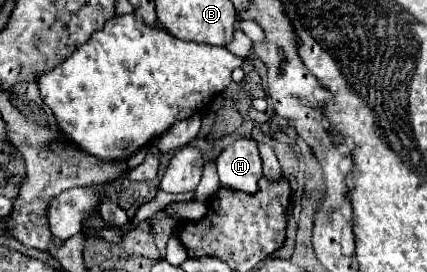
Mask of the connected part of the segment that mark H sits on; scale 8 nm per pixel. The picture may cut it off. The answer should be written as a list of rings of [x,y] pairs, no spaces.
[[[241,137],[231,143],[215,161],[221,187],[257,193],[259,179],[263,177],[263,159],[259,155],[259,141]]]

